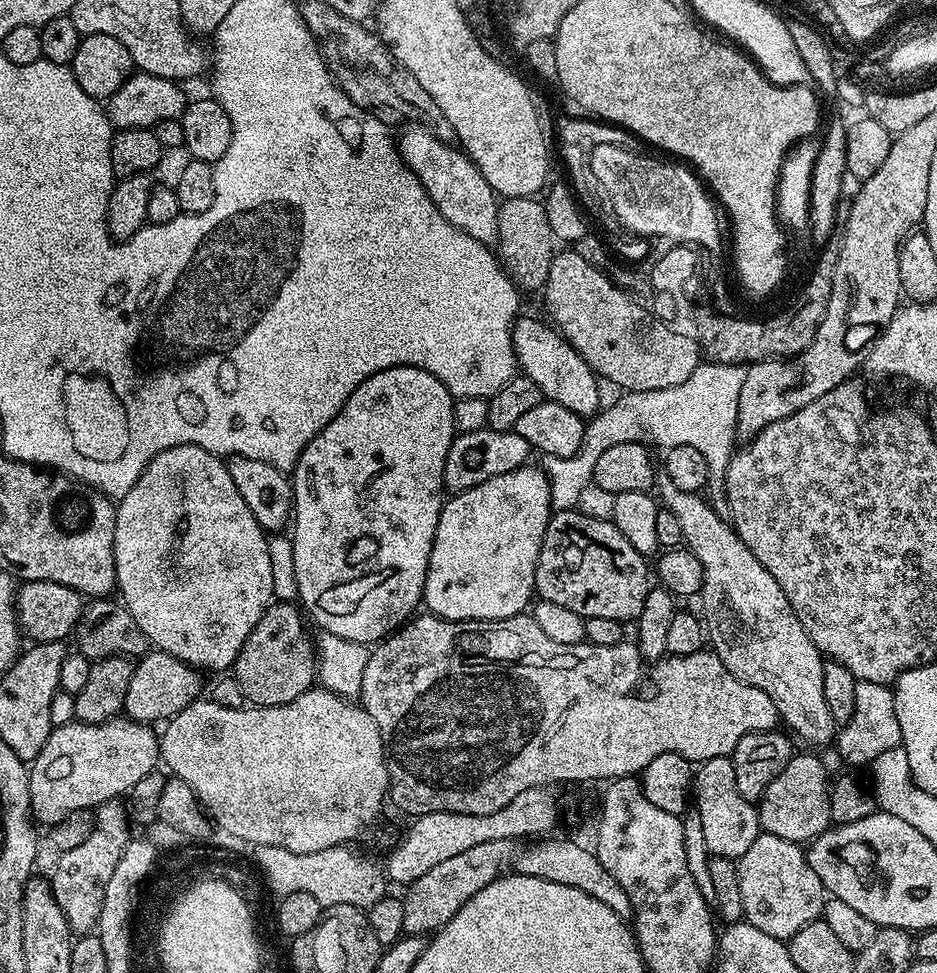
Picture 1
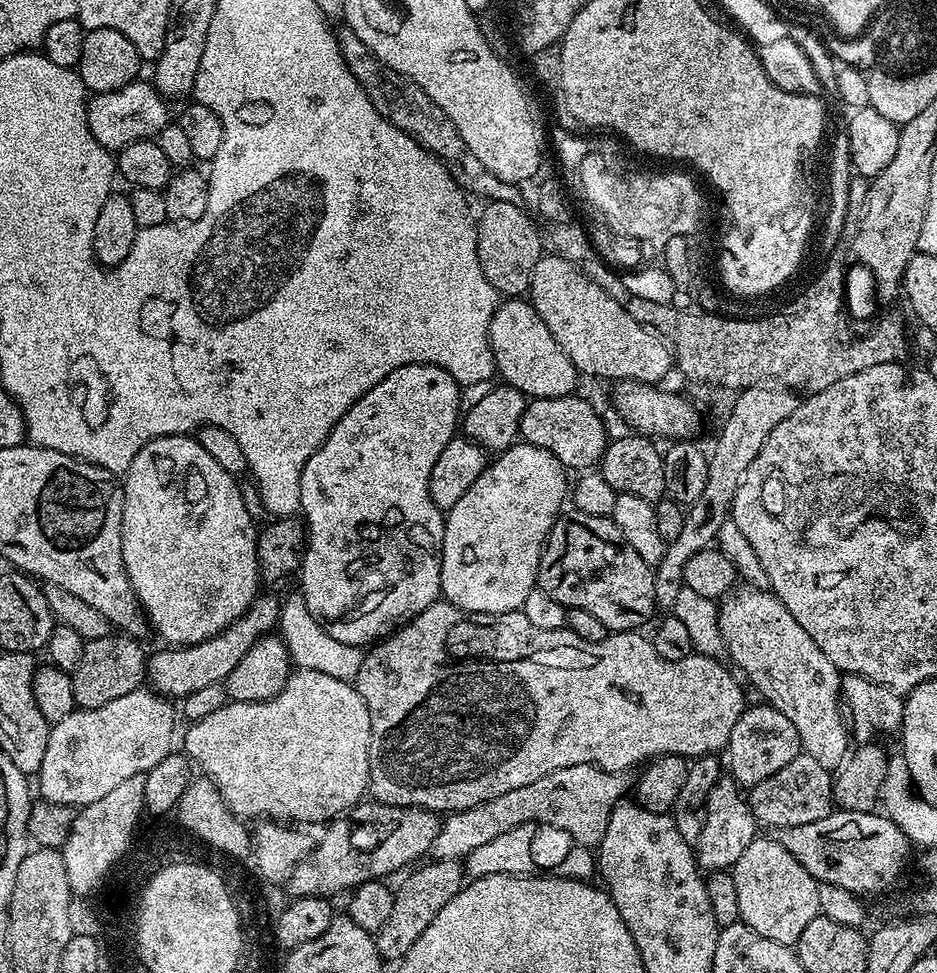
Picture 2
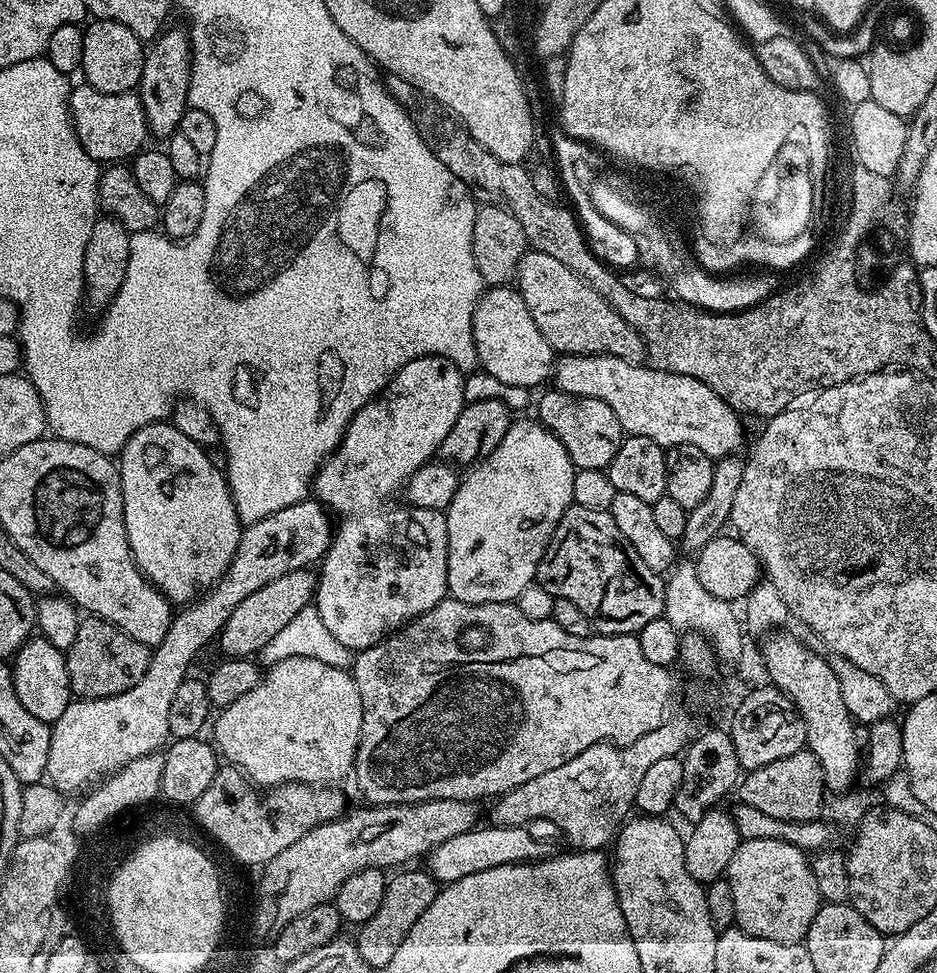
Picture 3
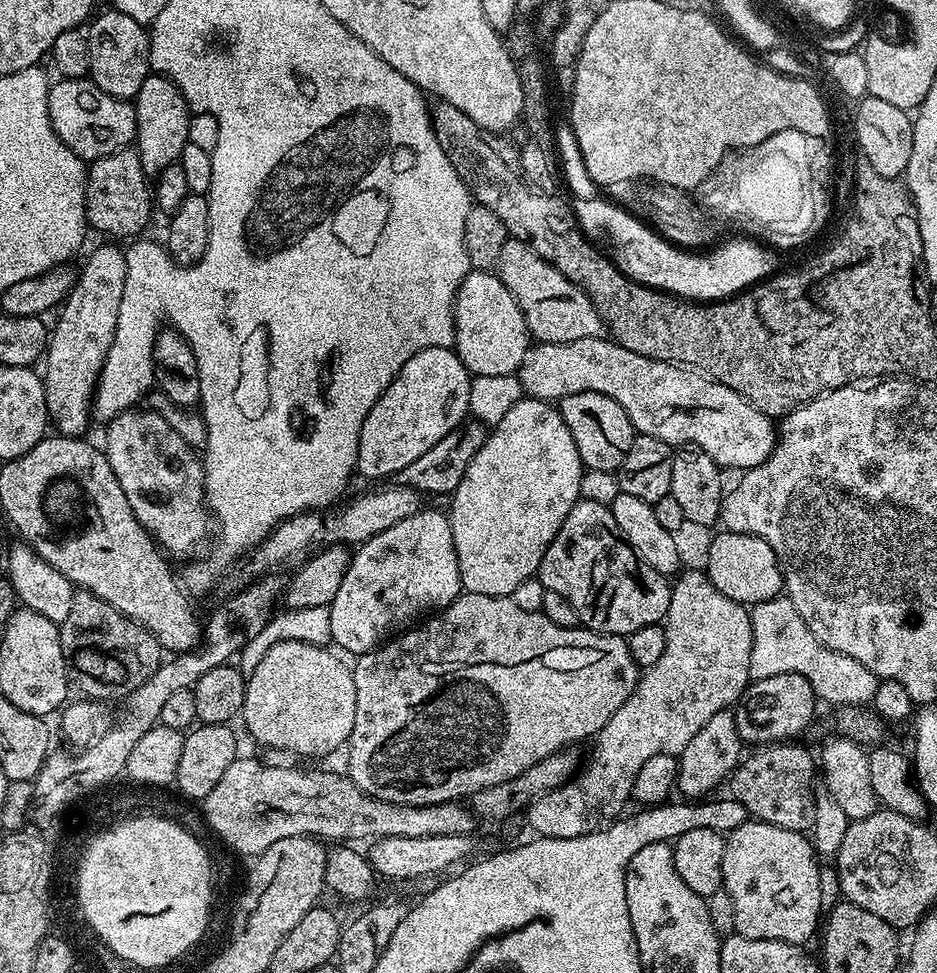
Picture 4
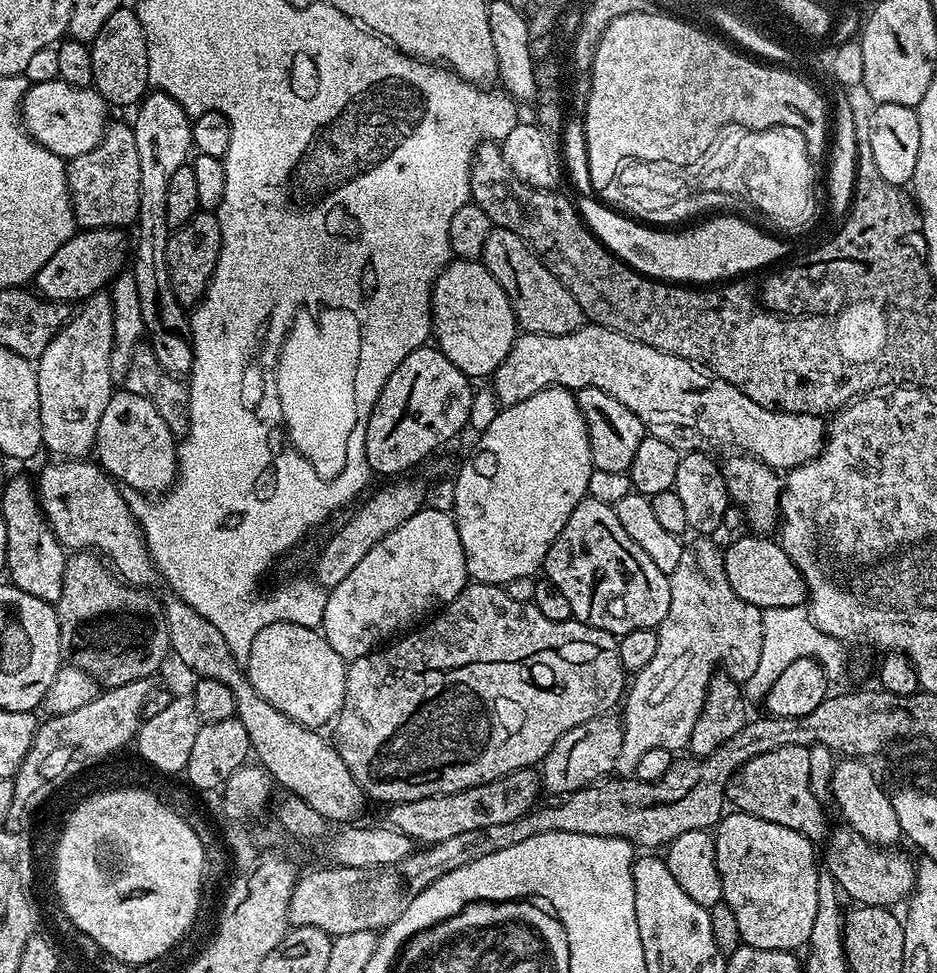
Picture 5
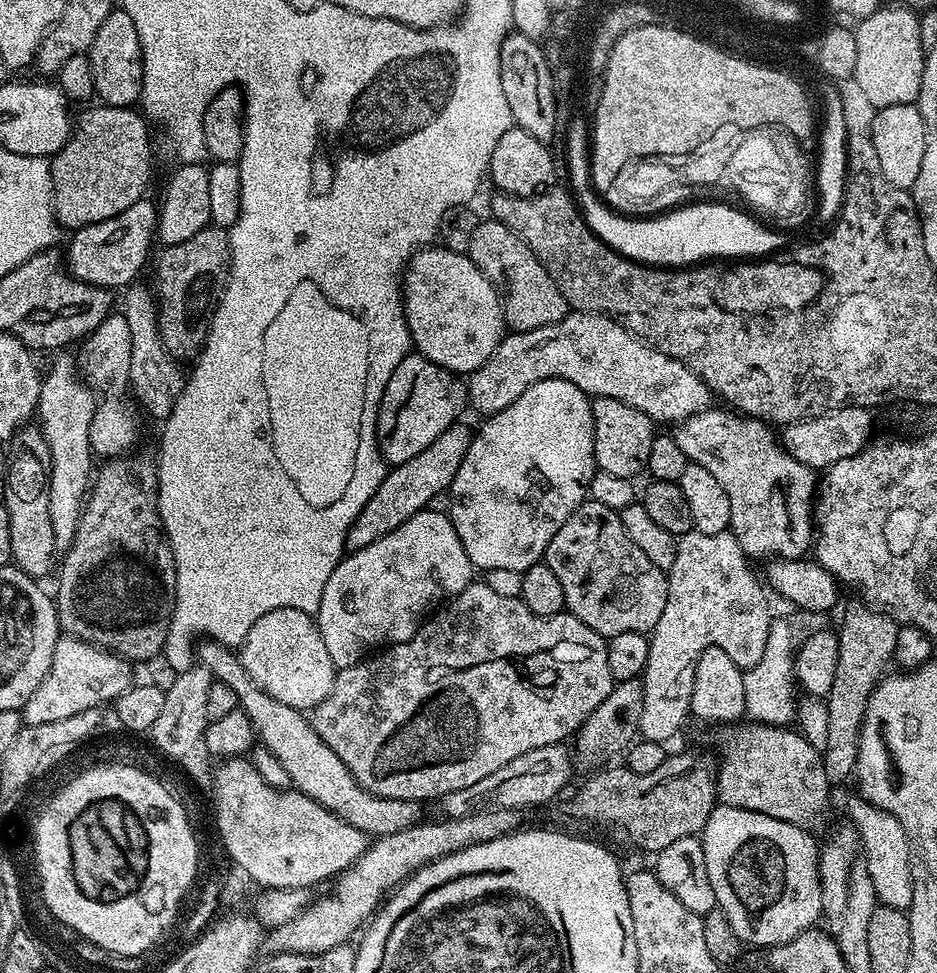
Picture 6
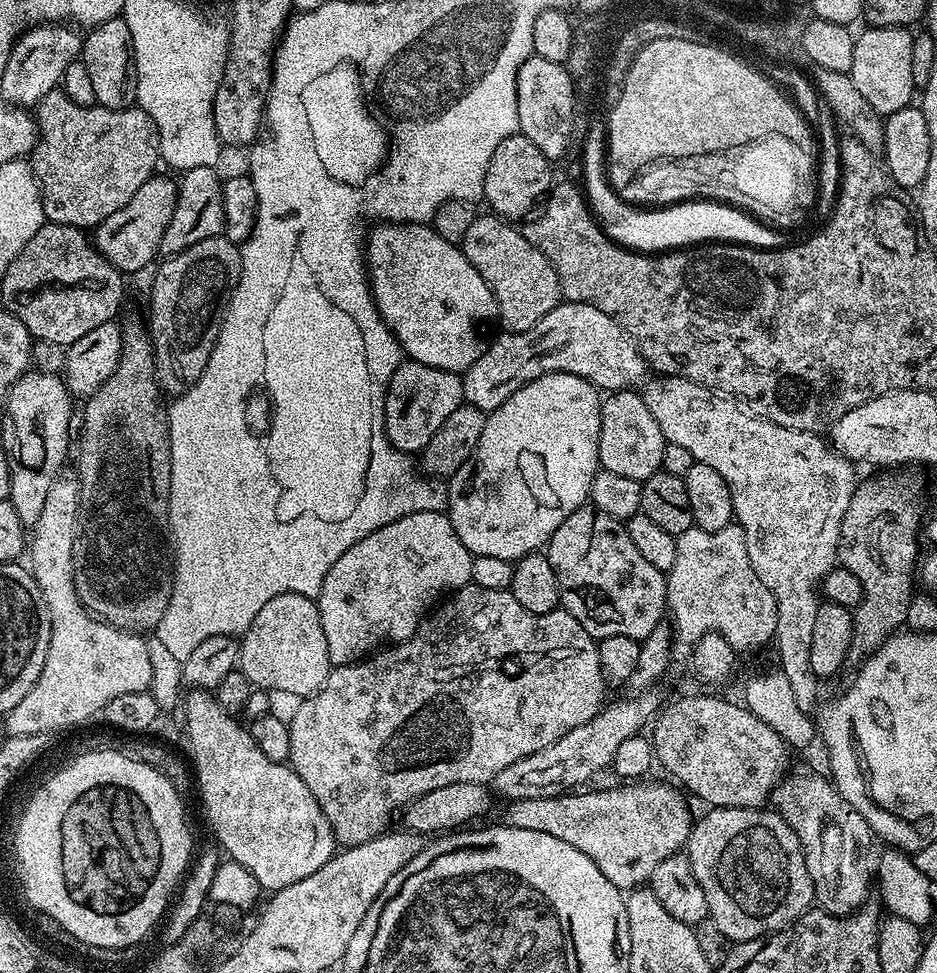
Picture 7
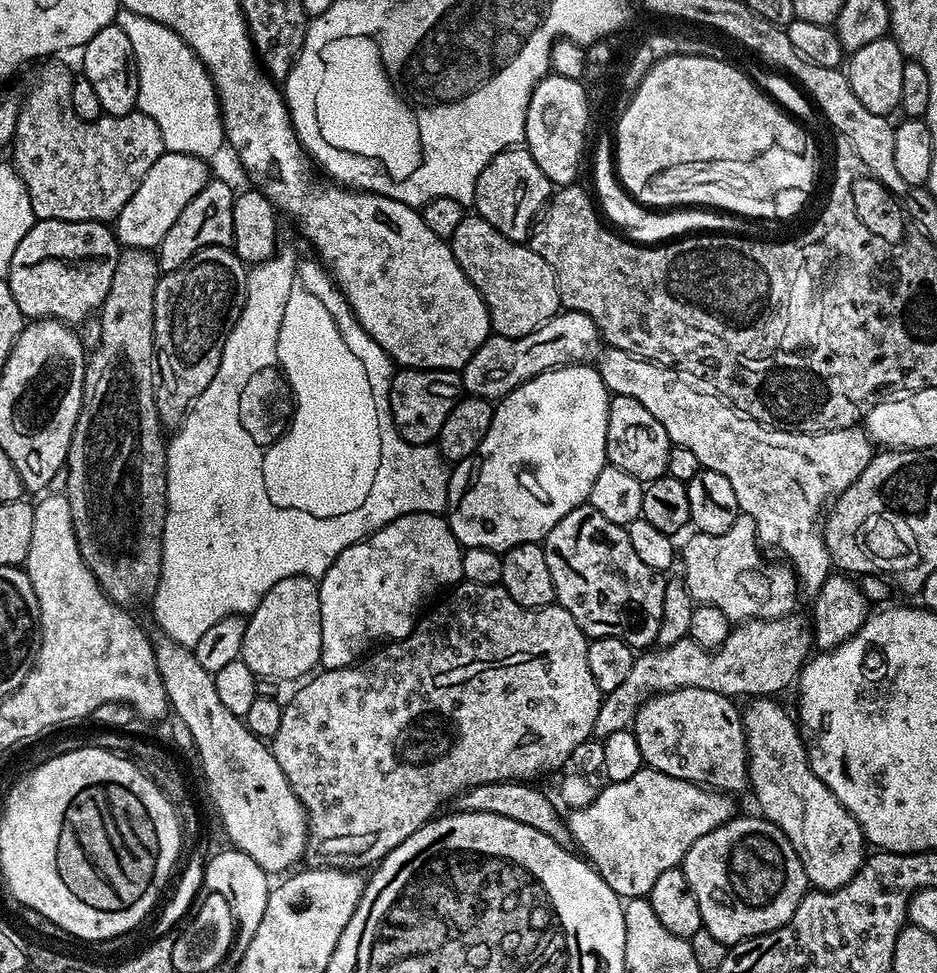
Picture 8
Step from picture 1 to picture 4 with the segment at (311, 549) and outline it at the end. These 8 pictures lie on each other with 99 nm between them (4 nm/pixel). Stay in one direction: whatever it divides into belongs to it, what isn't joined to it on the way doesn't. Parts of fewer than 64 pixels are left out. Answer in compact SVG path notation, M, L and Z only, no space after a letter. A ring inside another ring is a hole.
M431 348L422 350L398 370L398 374L386 386L386 390L374 402L370 414L362 422L362 430L358 438L358 458L356 459L356 472L368 476L371 472L381 472L391 477L398 470L410 466L414 458L422 458L434 442L446 438L450 430L454 430L469 415L470 388L473 377L468 367L456 357L452 348ZM444 518L424 519L398 522L398 526L372 536L351 553L338 594L327 607L331 643L337 644L337 649L345 648L351 654L370 652L389 634L450 606L460 595L452 528Z

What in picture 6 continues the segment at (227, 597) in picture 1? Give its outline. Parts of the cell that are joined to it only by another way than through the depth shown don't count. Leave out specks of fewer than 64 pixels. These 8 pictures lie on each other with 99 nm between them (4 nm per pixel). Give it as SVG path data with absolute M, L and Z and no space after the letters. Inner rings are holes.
M109 314L89 336L84 337L79 348L79 371L88 387L100 395L96 413L90 422L92 451L100 458L115 458L131 453L135 449L132 447L140 440L142 412L130 395L130 331L126 318L121 314Z

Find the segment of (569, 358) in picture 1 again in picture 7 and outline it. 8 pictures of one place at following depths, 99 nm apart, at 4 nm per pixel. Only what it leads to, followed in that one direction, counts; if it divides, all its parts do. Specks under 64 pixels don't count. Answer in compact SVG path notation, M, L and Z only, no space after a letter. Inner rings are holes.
M380 222L373 228L376 229L374 229L373 232L371 229L366 236L366 271L368 273L368 287L372 290L372 297L376 303L376 309L380 311L380 317L384 319L386 326L392 331L397 342L400 343L401 353L403 353L407 359L417 360L426 366L438 366L438 370L450 370L451 372L462 374L484 352L486 341L489 339L488 331L491 330L492 324L494 328L498 320L496 299L490 290L490 286L486 286L482 274L478 274L478 270L474 270L474 266L470 266L470 262L466 258L463 247L446 242L446 238L442 238L442 234L438 234L427 223L394 224L391 222Z

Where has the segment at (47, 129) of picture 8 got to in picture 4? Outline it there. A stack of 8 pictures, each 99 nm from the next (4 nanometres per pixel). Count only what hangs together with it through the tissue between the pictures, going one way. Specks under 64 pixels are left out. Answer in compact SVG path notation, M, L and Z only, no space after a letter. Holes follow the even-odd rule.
M135 147L120 148L106 158L91 161L86 168L86 179L83 181L84 213L88 219L89 229L97 228L105 232L105 237L136 238L148 224L154 213L154 192L142 170L142 162Z

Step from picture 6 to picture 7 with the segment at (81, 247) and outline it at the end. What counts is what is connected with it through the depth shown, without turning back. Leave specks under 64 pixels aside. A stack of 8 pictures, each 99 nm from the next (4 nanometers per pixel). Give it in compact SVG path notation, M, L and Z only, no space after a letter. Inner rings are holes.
M154 174L134 193L134 198L122 206L122 210L110 214L94 229L94 243L97 250L109 260L120 273L129 274L157 259L162 234L174 214L178 184L175 179L167 180L161 174Z

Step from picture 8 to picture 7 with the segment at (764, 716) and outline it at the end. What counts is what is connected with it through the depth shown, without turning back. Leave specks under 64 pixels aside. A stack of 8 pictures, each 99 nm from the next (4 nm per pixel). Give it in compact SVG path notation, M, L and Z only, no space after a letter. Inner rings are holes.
M789 771L774 793L774 808L790 826L790 830L798 834L798 842L806 858L806 870L810 870L815 903L831 916L850 916L864 907L869 899L868 883L874 880L874 872L870 867L874 837L868 829L866 818L862 818L862 814L858 814L858 810L854 810L846 798L842 798L831 779L827 775L819 776L816 772Z

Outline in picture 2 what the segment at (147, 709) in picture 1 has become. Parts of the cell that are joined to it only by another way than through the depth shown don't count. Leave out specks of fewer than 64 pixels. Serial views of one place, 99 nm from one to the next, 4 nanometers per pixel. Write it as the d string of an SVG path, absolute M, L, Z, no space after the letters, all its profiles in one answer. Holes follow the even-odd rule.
M257 595L256 601L246 610L246 614L242 614L242 618L226 626L226 630L216 636L197 644L168 646L165 647L165 652L156 652L153 656L151 653L146 660L146 680L151 691L169 698L183 698L202 690L203 687L227 681L230 671L238 666L247 651L280 623L282 609L279 602L272 596L264 595Z

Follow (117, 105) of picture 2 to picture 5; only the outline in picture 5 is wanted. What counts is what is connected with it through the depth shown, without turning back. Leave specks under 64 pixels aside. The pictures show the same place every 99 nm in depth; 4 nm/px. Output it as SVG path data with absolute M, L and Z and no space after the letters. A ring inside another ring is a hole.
M59 78L40 80L29 87L20 102L20 118L28 135L33 136L46 150L61 156L65 162L78 154L90 154L102 142L109 126L110 106L95 87L79 88Z

